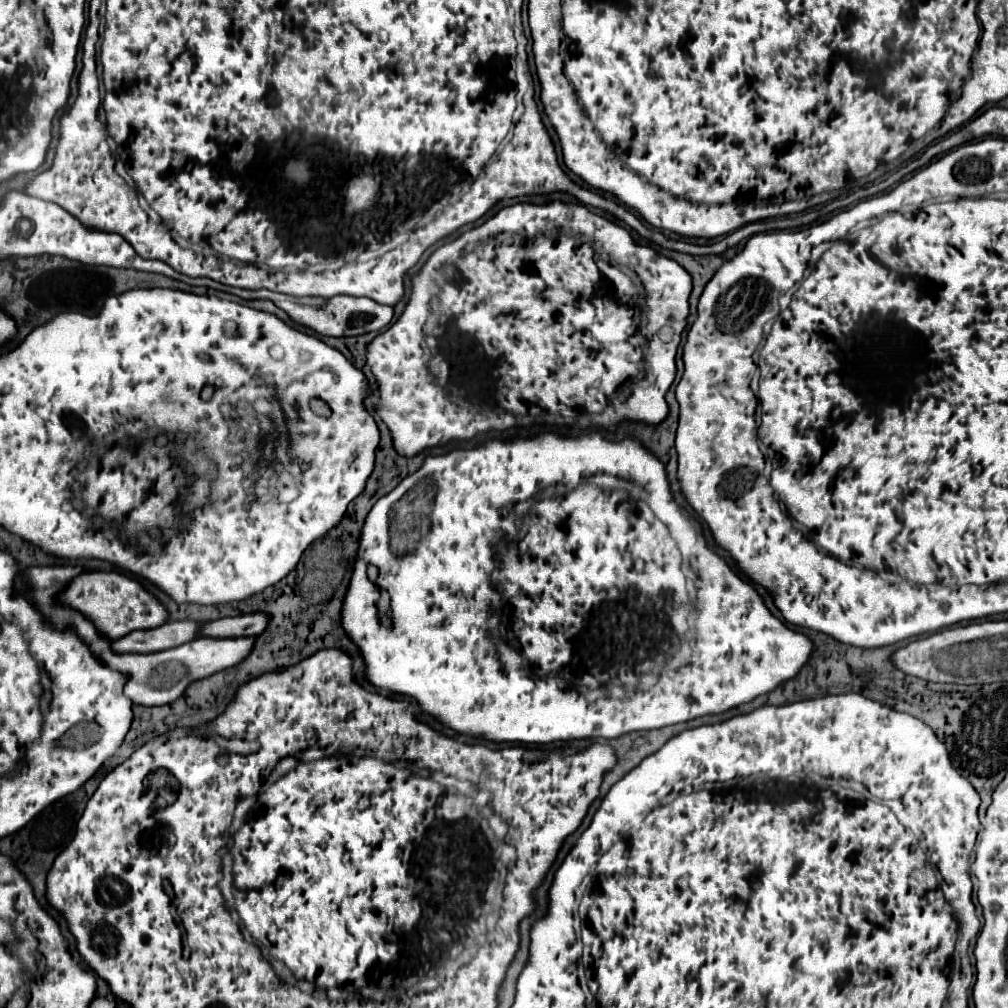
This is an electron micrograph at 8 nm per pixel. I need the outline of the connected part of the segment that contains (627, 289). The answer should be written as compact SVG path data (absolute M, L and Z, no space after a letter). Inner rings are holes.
M553 200L541 206L529 202L507 206L485 224L437 248L419 274L413 276L411 298L403 314L391 328L377 334L367 344L367 368L377 380L375 412L387 424L393 448L405 458L413 458L429 448L447 446L449 442L471 441L490 431L505 432L529 426L535 422L537 412L541 418L554 419L550 422L559 424L557 427L567 427L559 416L573 418L579 412L598 414L595 419L599 417L603 421L601 428L609 432L615 432L621 422L657 426L669 414L665 394L675 378L675 354L679 336L687 328L691 314L691 290L691 276L683 266L649 246L637 244L623 226L581 204ZM447 266L457 266L457 276L443 274L443 280L437 282ZM623 266L637 274L641 286L631 280ZM433 296L439 298L441 318L445 322L443 346L437 344L437 350L423 346L423 326ZM663 326L673 328L671 342L659 340L657 332ZM433 358L441 360L441 374L437 374L437 378L427 366ZM647 358L649 378L635 382L631 398L621 396L619 400L619 392L623 394L623 390L633 384L633 378L645 372Z

